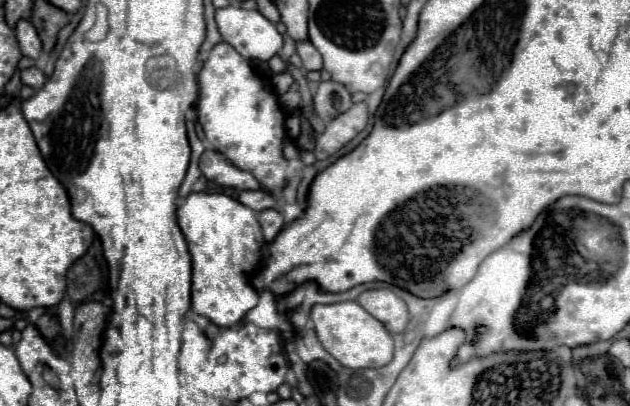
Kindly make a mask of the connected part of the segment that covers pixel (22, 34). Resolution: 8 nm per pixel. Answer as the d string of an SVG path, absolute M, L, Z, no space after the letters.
M18 21L16 37L18 37L18 45L22 49L22 55L32 57L32 59L36 59L40 55L42 41L40 41L40 37L30 21Z

